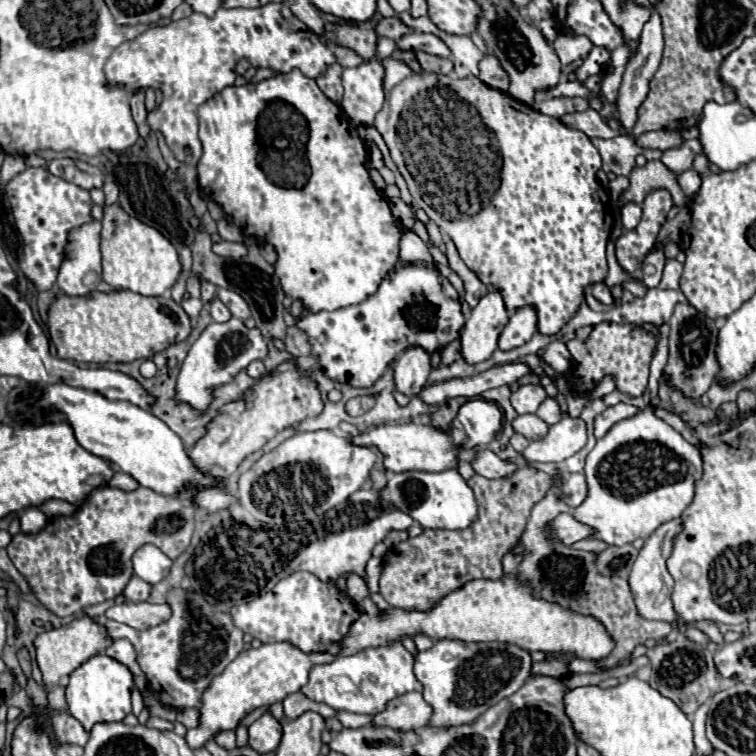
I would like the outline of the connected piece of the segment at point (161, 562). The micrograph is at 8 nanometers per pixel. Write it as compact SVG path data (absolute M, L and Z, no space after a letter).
M144 544L134 552L132 566L138 578L142 578L148 584L156 584L170 572L172 560L154 544Z

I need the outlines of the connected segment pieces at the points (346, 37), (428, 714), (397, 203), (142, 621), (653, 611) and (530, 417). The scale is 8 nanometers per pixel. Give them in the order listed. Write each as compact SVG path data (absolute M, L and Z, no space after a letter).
M376 14L372 20L358 24L356 28L352 26L334 26L334 24L326 24L326 32L324 36L320 36L322 42L334 42L340 46L348 46L352 48L356 54L360 54L362 58L370 60L376 52L376 34L374 34L374 22L380 16Z
M408 692L388 704L388 708L374 716L376 726L390 726L396 730L416 730L432 718L434 710L424 700L422 692Z
M392 198L390 200L390 210L392 210L392 216L402 224L404 232L414 230L414 216L410 212L410 206L402 198Z
M138 602L138 604L116 604L106 610L106 618L128 624L136 630L146 630L150 626L156 626L164 620L168 620L170 608L168 604L148 604L148 602Z
M676 518L676 520L670 520L670 522L664 522L660 528L656 528L656 532L652 532L652 536L646 540L646 544L642 546L634 566L632 566L632 572L630 572L630 588L632 588L632 594L636 596L636 606L638 606L638 612L648 618L648 620L662 620L662 622L668 622L672 624L674 628L678 628L678 622L676 622L676 612L672 608L672 586L674 586L674 580L666 568L666 560L670 558L672 554L672 544L674 544L674 538L682 532L682 520Z
M522 414L522 416L514 418L512 428L514 428L514 432L526 436L528 440L540 440L548 432L548 424L544 420L540 420L536 414Z

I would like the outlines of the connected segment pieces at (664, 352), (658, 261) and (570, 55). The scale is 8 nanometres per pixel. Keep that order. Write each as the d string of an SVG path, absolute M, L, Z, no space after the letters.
M660 326L660 344L656 348L656 356L652 360L652 366L650 366L650 396L656 398L658 396L658 380L662 376L662 368L666 364L666 358L668 358L668 326Z
M652 252L644 258L644 262L642 262L642 280L648 288L656 288L660 284L664 264L666 264L666 258L664 258L662 252Z
M558 36L553 42L553 48L560 59L562 68L578 60L578 58L584 58L590 52L586 36L576 36L576 38Z

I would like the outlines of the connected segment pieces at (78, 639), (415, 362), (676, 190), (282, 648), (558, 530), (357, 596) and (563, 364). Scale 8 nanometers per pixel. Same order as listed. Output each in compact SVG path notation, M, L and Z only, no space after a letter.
M82 616L80 620L72 620L66 626L38 634L34 640L34 648L36 648L36 662L42 672L42 684L56 686L62 676L68 676L70 672L74 672L88 658L92 658L96 654L104 654L104 650L110 642L112 640L108 636L104 636L104 628L96 622L92 622L90 616Z
M408 348L394 362L394 386L404 396L412 398L422 392L430 374L430 356L422 348Z
M660 160L648 162L644 168L634 168L628 176L630 188L622 194L622 202L636 202L642 204L644 196L656 188L666 188L670 190L674 204L678 208L686 206L686 196L678 184L678 174L668 170Z
M262 644L258 650L250 648L240 652L240 656L230 662L226 670L216 676L204 690L202 706L198 710L200 724L186 732L188 746L192 750L198 750L208 740L214 740L214 736L218 736L222 730L236 730L240 720L254 708L282 702L288 694L298 692L308 682L308 672L312 664L324 664L328 660L332 660L332 656L304 656L304 652L292 648L292 644Z
M560 514L554 522L552 522L552 534L558 540L564 540L564 544L574 544L580 540L586 540L590 536L594 536L594 528L578 522L572 514Z
M348 576L346 578L346 592L354 602L362 602L368 596L368 586L360 576Z
M564 340L550 342L542 356L548 356L548 360L544 360L544 362L548 362L558 374L566 373L572 364L572 356L570 356Z

